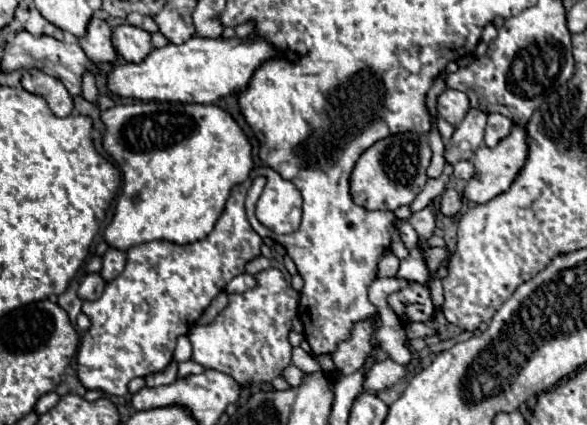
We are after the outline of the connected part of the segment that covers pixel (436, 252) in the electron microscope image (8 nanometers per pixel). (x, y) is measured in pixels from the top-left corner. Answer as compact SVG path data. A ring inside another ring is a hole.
M433 248L433 250L421 250L421 254L423 254L423 258L427 260L427 266L429 266L429 270L431 272L435 272L437 268L439 268L439 264L447 258L447 250L445 248Z

